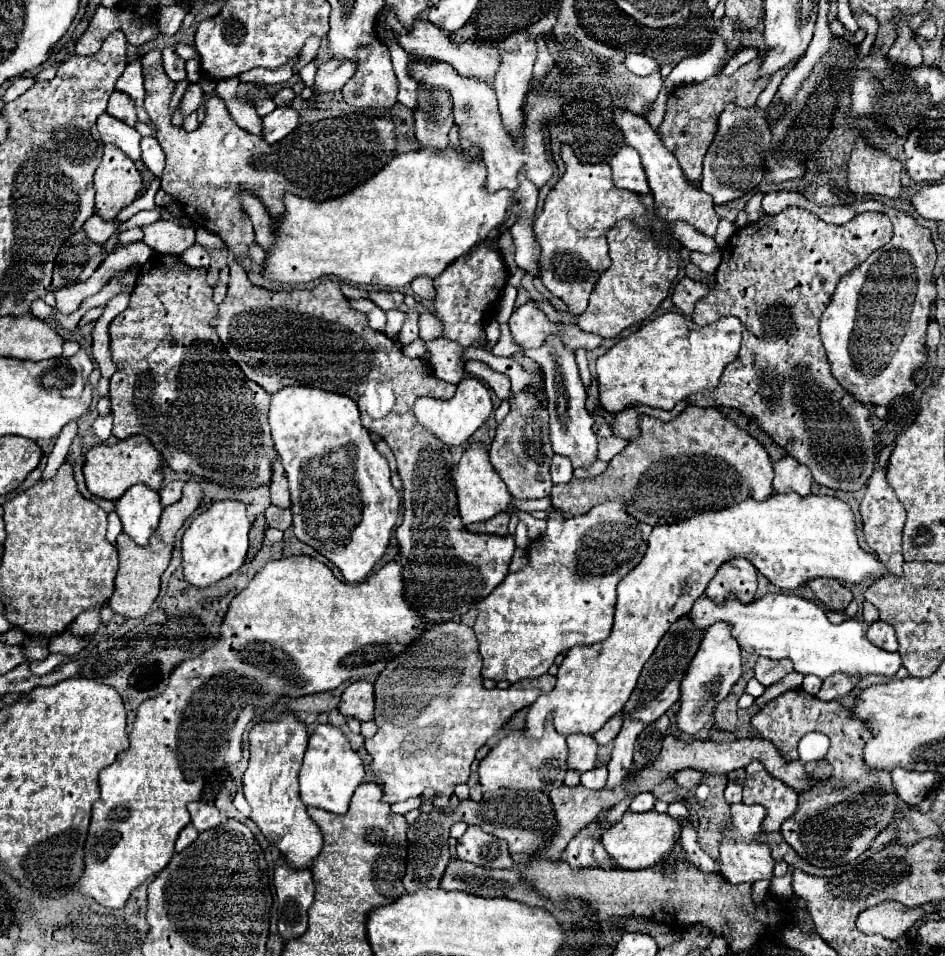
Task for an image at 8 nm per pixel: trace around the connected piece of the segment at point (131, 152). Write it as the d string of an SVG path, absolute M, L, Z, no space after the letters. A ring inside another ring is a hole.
M106 112L98 116L96 124L98 124L98 132L104 144L108 142L116 144L132 160L140 158L140 134L134 128L116 120L114 116L108 116Z

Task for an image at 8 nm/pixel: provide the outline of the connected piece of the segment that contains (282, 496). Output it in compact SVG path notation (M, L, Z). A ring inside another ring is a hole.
M280 456L272 462L272 480L270 480L270 494L272 494L272 504L280 508L290 508L290 492L288 492L288 478L286 472L280 464Z

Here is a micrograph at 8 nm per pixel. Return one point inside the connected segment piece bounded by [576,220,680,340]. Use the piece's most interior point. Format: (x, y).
(630, 290)

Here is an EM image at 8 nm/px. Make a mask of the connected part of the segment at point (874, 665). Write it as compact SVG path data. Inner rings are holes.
M766 594L752 604L742 604L730 596L726 598L724 606L716 606L704 596L694 602L688 616L700 630L706 630L718 620L732 624L732 634L746 652L774 660L788 658L794 662L794 670L804 676L814 674L826 680L828 676L840 672L860 680L870 674L894 678L902 666L900 654L874 646L858 622L844 620L842 624L834 626L828 622L820 606L794 594Z

